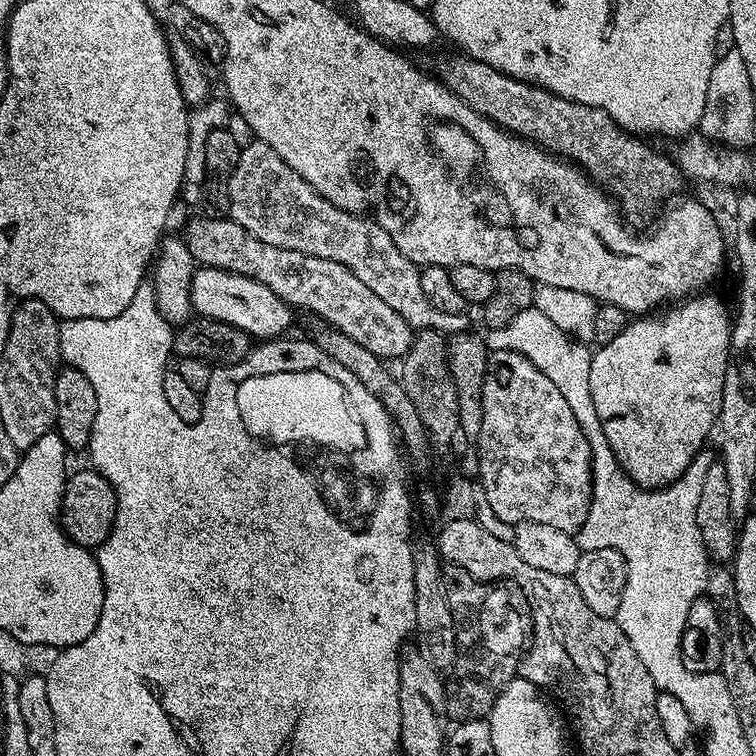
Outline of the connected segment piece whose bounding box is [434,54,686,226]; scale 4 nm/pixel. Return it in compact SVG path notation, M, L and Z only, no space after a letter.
M455 55L444 56L436 64L434 75L441 84L446 85L455 96L462 98L462 102L466 102L470 110L478 110L478 114L482 114L487 120L494 121L507 132L515 132L517 136L522 136L533 144L539 144L541 148L557 157L567 158L571 163L583 168L595 183L611 193L629 225L644 226L640 225L644 223L647 225L657 215L661 205L671 201L679 193L676 191L686 184L685 177L671 155L663 156L662 153L655 152L654 149L643 144L640 141L643 139L639 135L620 127L606 110L555 96L553 92L541 88L539 84L516 80L512 76L507 76L505 72L499 72L486 62L473 60L471 56Z

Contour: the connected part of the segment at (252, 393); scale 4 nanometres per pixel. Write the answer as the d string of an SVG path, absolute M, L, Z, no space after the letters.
M275 372L261 376L235 376L231 380L231 394L236 412L242 416L244 430L260 430L266 438L256 438L268 446L282 446L292 438L308 438L324 440L328 448L336 448L336 452L344 452L348 458L360 458L356 450L368 450L368 434L364 428L364 418L358 410L354 410L354 402L350 400L348 390L344 392L344 384L335 378L329 378L324 372Z

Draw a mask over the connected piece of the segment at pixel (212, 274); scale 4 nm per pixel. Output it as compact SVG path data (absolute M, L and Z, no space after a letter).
M197 267L189 287L189 298L193 309L203 319L226 322L260 342L283 337L294 316L293 309L288 307L285 300L278 298L270 286L262 286L262 282L254 278L246 278L221 268Z

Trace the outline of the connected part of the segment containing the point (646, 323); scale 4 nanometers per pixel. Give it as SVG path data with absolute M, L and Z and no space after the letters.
M696 294L675 306L665 307L655 314L645 314L628 322L624 329L613 341L599 345L592 352L590 362L590 398L594 398L594 410L598 410L598 422L602 422L602 430L606 434L606 442L610 442L610 450L618 458L618 462L624 467L624 472L635 484L642 488L665 488L667 484L674 483L683 472L688 469L690 462L705 447L708 435L713 435L720 419L720 407L722 406L722 386L726 378L726 366L728 365L728 351L732 345L733 317L730 308L723 304L716 296L704 296L708 294Z

